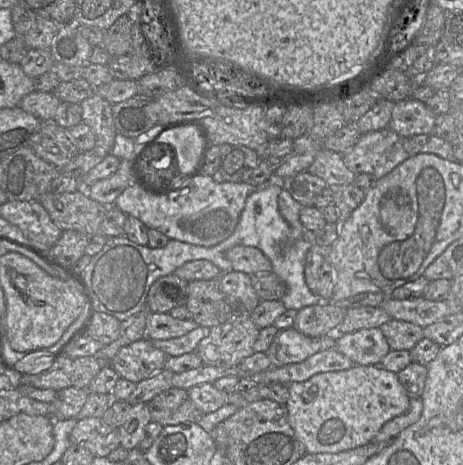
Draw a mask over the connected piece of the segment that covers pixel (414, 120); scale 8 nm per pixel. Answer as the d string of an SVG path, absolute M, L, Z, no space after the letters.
M412 97L395 103L388 127L402 137L432 134L437 115Z

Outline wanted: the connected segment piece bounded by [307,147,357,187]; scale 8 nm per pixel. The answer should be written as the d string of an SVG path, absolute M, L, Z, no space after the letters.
M323 147L307 171L322 178L331 187L354 185L357 176L345 165L342 154Z

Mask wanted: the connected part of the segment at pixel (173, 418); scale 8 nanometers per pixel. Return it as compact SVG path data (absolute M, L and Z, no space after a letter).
M171 387L149 403L151 421L163 427L183 423L198 423L204 414L191 401L187 390Z

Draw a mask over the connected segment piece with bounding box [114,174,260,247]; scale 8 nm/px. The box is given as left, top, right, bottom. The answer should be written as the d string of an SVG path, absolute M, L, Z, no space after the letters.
M201 174L182 189L166 195L148 191L136 182L120 194L114 205L169 239L212 247L234 232L248 196L257 188L260 187L244 182L216 182L211 176Z

